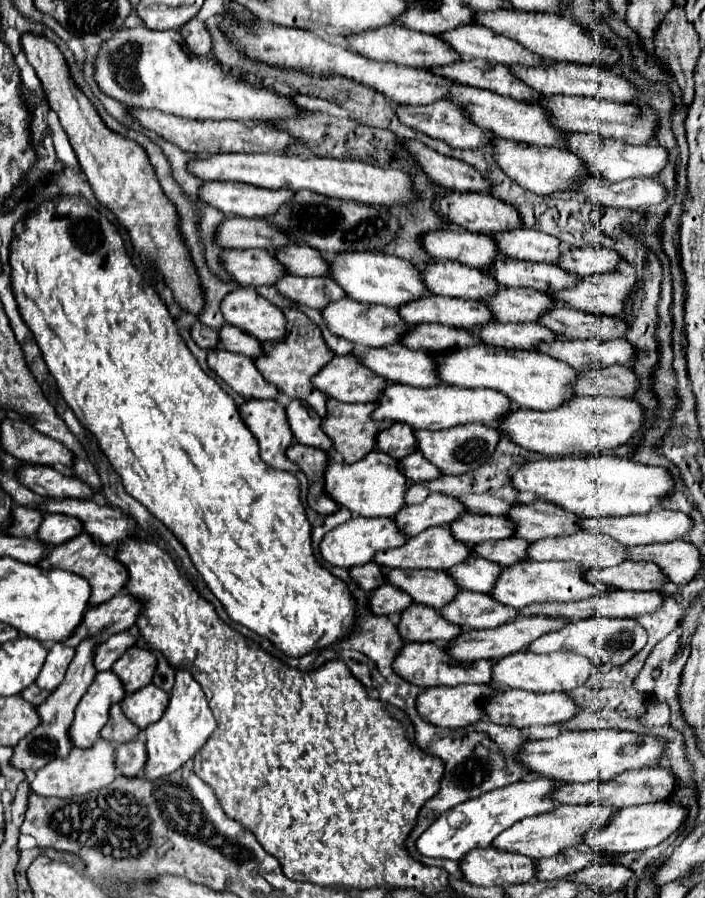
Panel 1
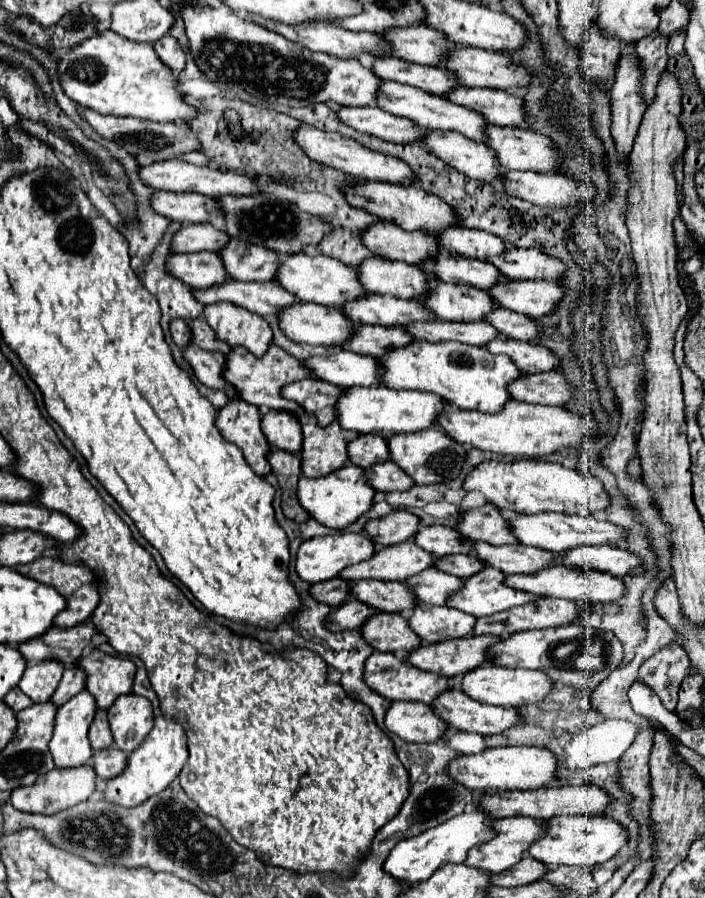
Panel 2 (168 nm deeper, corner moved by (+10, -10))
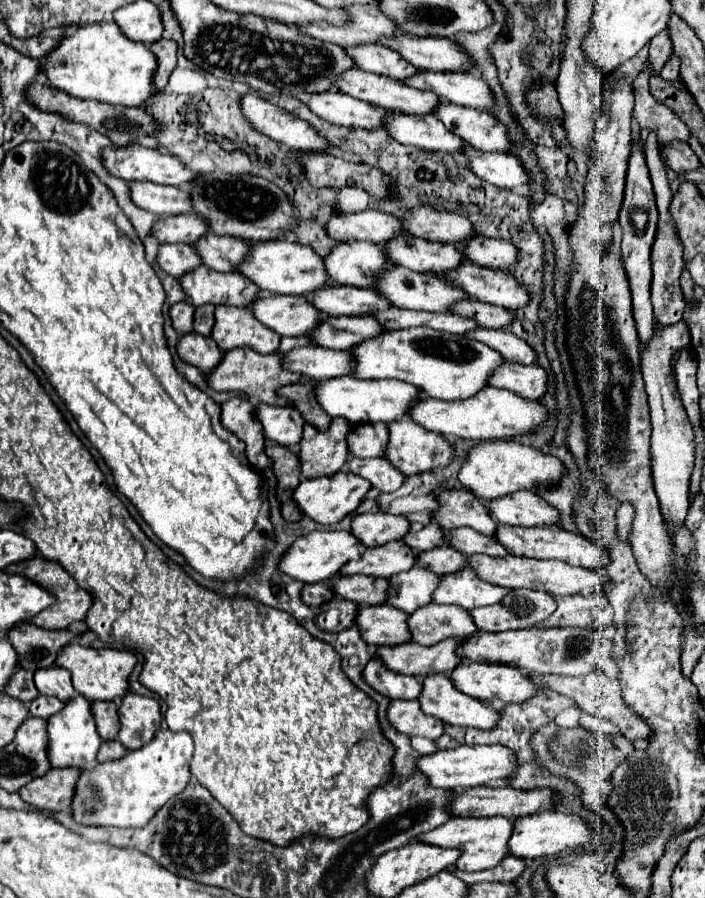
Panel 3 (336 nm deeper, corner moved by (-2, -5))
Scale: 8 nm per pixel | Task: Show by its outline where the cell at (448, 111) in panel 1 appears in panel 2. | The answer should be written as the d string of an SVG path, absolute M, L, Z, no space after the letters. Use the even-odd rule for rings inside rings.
M343 106L337 110L337 116L353 130L387 142L415 144L423 134L423 130L419 130L411 120L393 116L377 106L361 106L361 108Z

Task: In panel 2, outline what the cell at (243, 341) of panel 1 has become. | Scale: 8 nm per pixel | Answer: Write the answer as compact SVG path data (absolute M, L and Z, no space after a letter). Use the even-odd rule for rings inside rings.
M199 316L199 318L195 318L195 320L191 322L191 332L193 332L193 342L195 342L199 348L203 348L203 350L219 350L219 352L223 352L223 354L227 354L227 352L231 350L229 344L217 340L215 332L209 328L209 324L205 322L203 316Z

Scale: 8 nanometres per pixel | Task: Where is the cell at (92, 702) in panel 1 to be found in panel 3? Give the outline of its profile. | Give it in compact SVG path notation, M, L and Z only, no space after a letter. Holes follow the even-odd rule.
M75 695L65 705L65 709L61 709L59 713L47 719L47 733L49 733L49 759L53 767L77 767L77 769L91 767L103 743L95 729L95 717L91 713L91 703L83 695Z

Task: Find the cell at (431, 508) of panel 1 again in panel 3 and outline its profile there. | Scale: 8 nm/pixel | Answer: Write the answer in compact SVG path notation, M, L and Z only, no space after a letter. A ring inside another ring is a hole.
M371 511L353 519L351 531L363 547L379 547L393 539L403 539L409 533L409 521L403 515Z

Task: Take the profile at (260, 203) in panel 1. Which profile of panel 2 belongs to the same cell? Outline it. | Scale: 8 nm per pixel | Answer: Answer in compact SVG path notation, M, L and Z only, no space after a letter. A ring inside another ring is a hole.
M153 192L151 208L179 224L197 224L211 222L213 218L221 218L223 212L213 198L205 198L201 194L173 194L173 192Z

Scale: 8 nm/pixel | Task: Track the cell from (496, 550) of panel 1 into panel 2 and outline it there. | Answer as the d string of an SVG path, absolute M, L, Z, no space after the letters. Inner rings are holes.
M455 554L455 556L445 556L445 558L437 558L437 562L433 562L433 568L443 570L447 574L453 574L457 578L469 578L473 574L477 574L479 570L485 568L485 564L471 556L471 554Z

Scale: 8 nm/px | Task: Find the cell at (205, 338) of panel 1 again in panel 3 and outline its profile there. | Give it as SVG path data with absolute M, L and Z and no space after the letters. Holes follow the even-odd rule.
M181 301L171 307L173 327L179 335L193 333L193 313L195 313L195 307L189 301Z

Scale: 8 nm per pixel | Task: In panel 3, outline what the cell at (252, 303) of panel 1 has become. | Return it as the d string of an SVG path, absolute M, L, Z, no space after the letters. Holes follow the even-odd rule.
M217 305L215 327L211 339L223 349L249 345L257 353L275 353L279 349L279 335L261 325L247 307Z

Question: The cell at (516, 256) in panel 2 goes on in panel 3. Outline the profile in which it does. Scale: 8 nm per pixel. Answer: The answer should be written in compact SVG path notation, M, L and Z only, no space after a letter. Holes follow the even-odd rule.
M473 237L467 241L465 247L459 247L465 257L469 257L471 263L477 263L481 267L491 267L491 269L509 269L517 265L521 259L521 251L511 243L503 239L489 239L489 237Z

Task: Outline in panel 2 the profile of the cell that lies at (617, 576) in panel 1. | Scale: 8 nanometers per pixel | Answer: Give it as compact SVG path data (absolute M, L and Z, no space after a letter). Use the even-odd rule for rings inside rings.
M555 566L553 570L541 570L541 574L509 574L505 576L505 582L509 588L515 590L525 590L531 594L541 594L541 596L551 596L551 598L565 598L573 600L577 604L601 604L601 602L613 602L623 596L623 580L615 578L605 572L597 570L569 570L569 568L559 568Z

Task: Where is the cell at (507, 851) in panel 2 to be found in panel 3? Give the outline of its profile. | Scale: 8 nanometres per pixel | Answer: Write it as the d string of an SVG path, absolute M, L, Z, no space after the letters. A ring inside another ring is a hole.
M453 817L449 819L449 823L429 833L423 833L417 839L431 843L431 845L457 847L463 851L463 855L457 859L457 869L483 871L483 869L499 865L507 855L511 855L509 839L513 835L513 827L515 827L515 819L507 819L507 817Z

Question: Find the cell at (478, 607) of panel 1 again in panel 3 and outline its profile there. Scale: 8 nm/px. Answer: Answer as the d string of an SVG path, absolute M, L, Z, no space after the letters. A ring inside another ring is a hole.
M437 603L411 613L409 629L413 633L413 641L421 645L433 645L447 637L469 637L469 633L477 631L467 609Z

